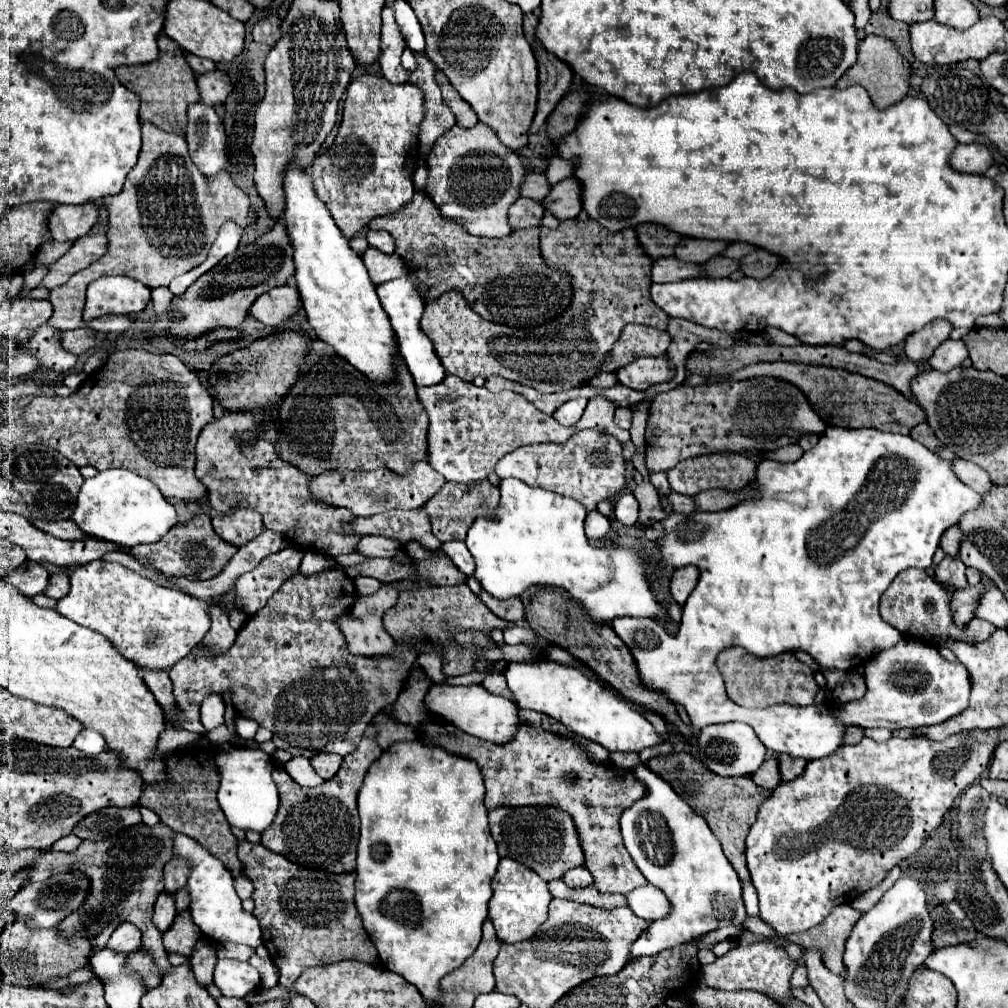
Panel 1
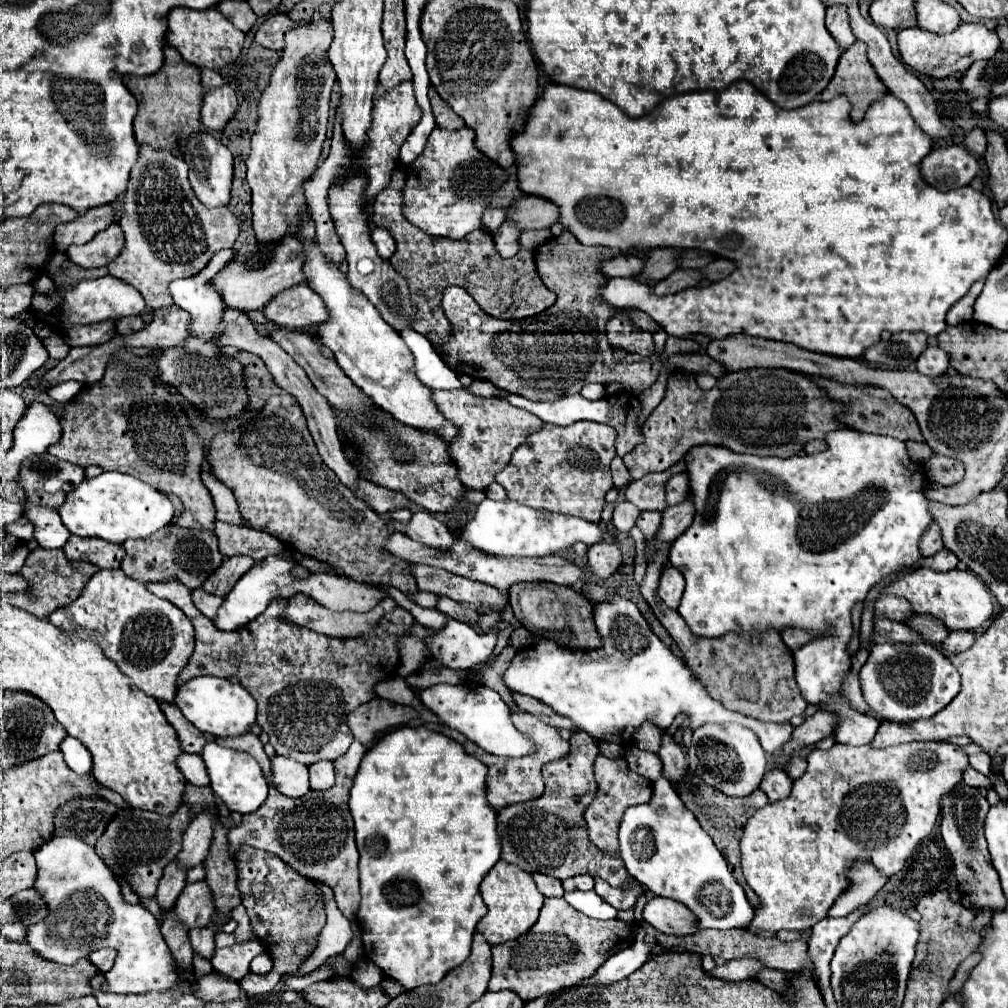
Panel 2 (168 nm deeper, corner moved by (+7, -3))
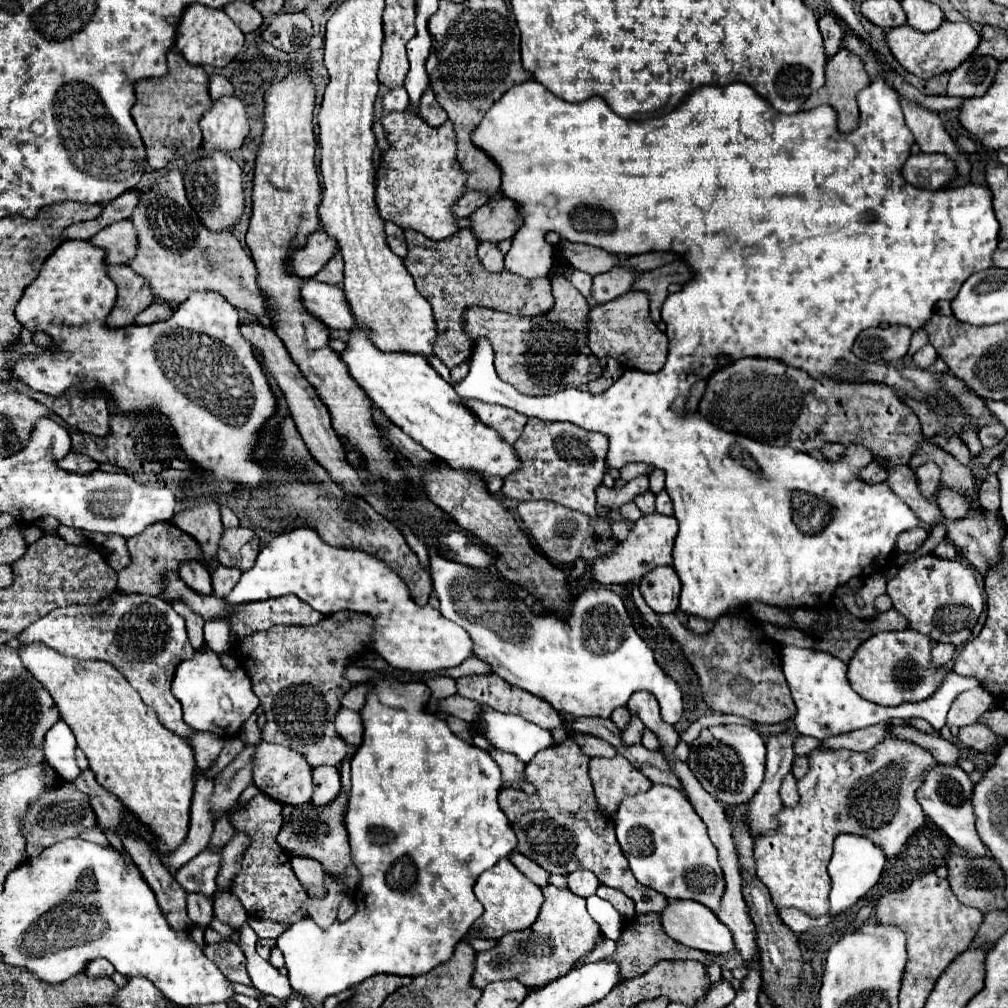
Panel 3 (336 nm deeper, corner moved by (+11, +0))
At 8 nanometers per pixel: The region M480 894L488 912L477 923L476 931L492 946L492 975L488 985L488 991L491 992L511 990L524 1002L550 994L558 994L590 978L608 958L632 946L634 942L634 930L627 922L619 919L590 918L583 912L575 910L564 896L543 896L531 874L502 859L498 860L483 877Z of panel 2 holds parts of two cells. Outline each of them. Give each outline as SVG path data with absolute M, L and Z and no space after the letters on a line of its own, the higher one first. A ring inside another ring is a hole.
M502 859L483 877L480 894L488 912L477 923L476 931L492 947L526 934L533 924L537 923L545 900L531 874Z
M564 896L545 897L537 923L526 934L495 945L488 991L511 990L529 1002L558 994L590 978L608 958L632 946L634 930L619 919L597 920L575 910Z

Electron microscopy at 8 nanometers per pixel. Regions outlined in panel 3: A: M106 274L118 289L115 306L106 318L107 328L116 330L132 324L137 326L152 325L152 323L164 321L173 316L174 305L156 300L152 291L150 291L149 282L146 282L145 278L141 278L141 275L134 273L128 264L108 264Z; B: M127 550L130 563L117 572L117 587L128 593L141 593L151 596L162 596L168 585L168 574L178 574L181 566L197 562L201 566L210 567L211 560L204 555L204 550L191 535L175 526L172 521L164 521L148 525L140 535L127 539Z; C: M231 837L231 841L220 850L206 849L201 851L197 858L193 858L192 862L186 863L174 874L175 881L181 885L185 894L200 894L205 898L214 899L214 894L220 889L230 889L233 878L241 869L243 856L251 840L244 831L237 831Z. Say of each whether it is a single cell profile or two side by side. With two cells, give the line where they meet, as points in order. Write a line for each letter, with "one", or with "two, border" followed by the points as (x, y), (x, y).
A: two, border (155, 300), (134, 317), (134, 323)
B: one
C: two, border (220, 850), (219, 867), (215, 877), (218, 889)

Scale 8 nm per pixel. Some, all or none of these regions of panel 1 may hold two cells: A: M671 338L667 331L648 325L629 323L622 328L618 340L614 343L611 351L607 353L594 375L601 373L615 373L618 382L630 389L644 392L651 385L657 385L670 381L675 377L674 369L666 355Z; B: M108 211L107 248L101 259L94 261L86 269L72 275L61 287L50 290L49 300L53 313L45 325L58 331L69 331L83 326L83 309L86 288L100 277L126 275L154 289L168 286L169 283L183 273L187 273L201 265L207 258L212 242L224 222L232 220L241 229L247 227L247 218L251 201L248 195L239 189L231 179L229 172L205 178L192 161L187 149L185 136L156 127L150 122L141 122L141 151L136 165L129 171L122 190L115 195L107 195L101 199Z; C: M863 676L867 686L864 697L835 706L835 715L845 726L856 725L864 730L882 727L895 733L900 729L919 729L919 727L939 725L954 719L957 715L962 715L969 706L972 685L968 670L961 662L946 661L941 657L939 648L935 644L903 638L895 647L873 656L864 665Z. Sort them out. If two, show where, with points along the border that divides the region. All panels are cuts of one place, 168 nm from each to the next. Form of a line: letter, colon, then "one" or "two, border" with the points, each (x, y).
A: two, border (665, 354), (659, 356), (639, 356), (627, 365), (622, 366), (615, 373)
B: one
C: one

